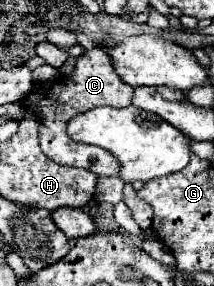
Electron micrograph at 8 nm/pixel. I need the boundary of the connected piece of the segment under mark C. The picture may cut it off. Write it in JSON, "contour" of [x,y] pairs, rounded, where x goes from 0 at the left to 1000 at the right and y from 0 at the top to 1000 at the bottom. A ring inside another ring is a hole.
{"contour":[[[444,164],[425,178],[397,178],[350,227],[350,248],[322,269],[266,269],[257,283],[192,290],[192,304],[154,304],[145,325],[117,339],[117,367],[192,409],[192,458],[182,458],[182,507],[201,535],[276,570],[276,577],[322,577],[322,584],[397,584],[425,591],[453,612],[491,619],[556,619],[565,605],[565,570],[547,549],[528,549],[509,528],[481,528],[472,514],[407,507],[407,500],[360,500],[313,472],[313,430],[369,402],[397,395],[435,374],[523,371],[537,378],[593,374],[612,364],[607,297],[584,294],[528,241],[519,199],[491,164]]]}

